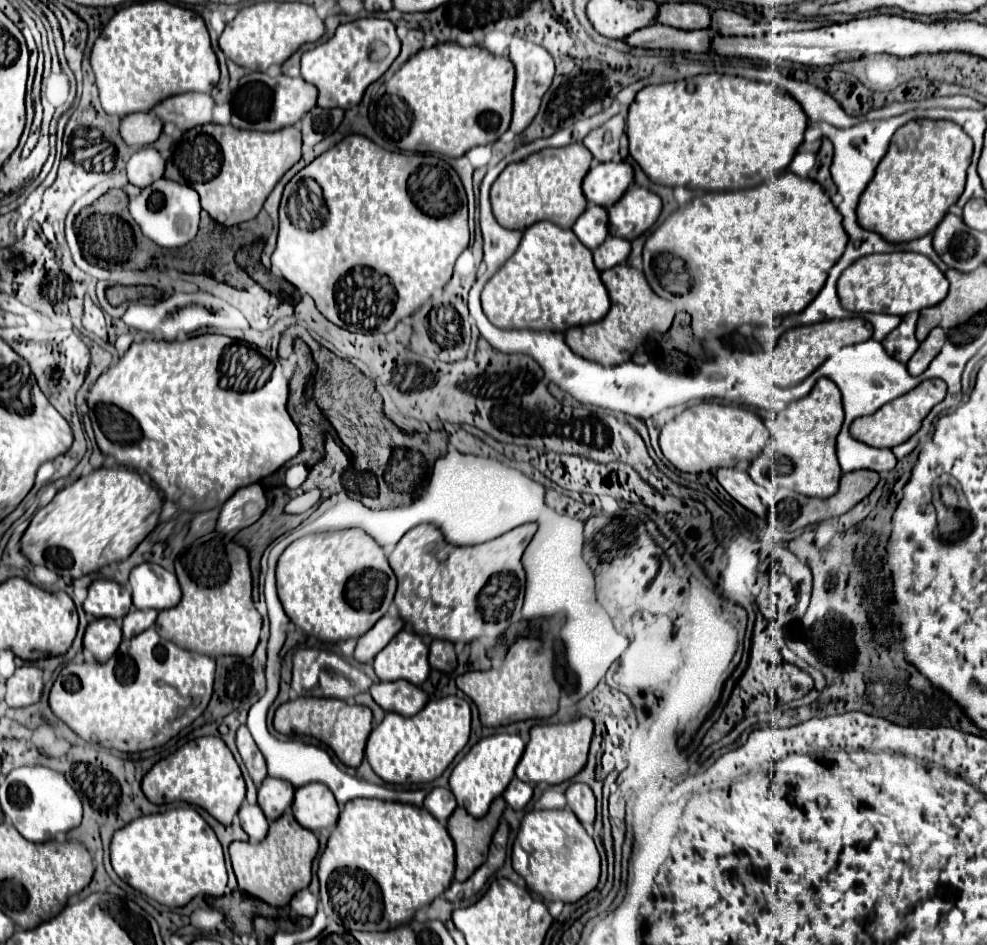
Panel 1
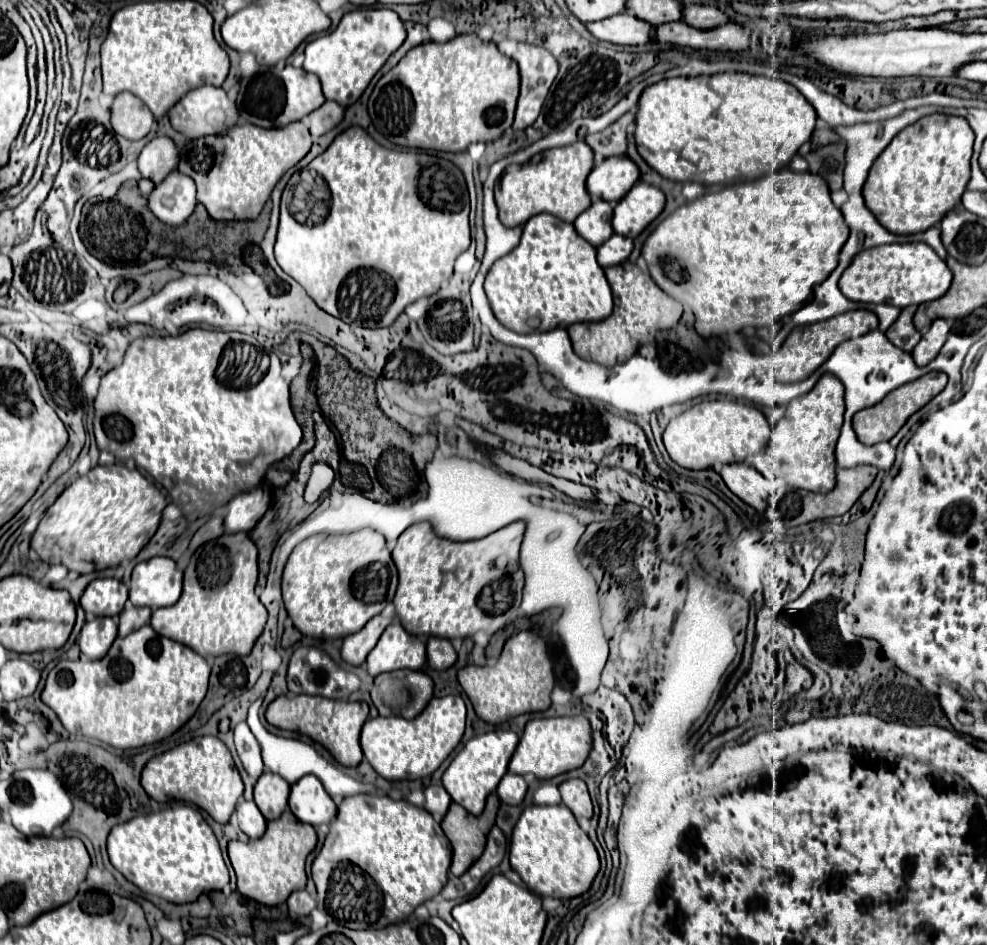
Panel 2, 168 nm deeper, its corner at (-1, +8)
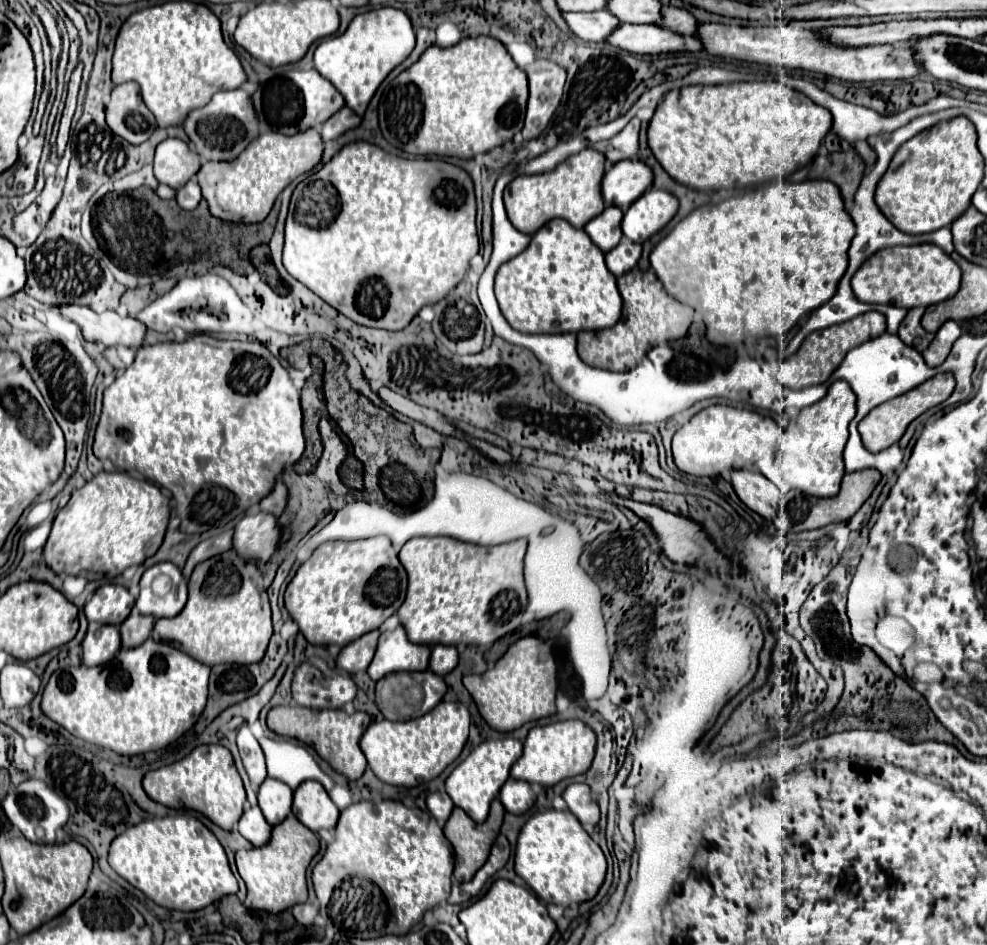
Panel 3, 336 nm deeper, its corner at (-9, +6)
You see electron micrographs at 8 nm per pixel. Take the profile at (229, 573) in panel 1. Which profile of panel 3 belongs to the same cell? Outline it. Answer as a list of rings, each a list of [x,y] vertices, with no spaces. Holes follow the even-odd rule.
[[[233,548],[201,562],[189,578],[189,600],[185,608],[173,618],[159,618],[153,628],[153,638],[185,650],[207,666],[223,662],[259,662],[271,634],[271,608],[263,586],[263,574],[251,560],[241,558]]]

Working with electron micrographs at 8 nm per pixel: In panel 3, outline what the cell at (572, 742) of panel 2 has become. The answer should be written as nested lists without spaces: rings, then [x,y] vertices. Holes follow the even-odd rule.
[[[565,720],[565,722],[535,726],[529,730],[523,756],[513,764],[511,776],[525,782],[555,786],[563,778],[573,778],[577,774],[587,772],[593,762],[593,754],[595,754],[595,734],[581,720]]]

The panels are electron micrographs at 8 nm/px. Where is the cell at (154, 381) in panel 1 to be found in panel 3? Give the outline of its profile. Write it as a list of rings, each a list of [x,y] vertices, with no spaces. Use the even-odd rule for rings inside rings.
[[[195,334],[187,338],[185,342],[159,342],[153,346],[141,346],[135,354],[135,362],[115,378],[115,382],[105,390],[103,394],[103,412],[101,420],[95,430],[95,444],[93,452],[99,460],[111,460],[117,468],[123,470],[137,470],[145,478],[153,480],[155,484],[167,488],[175,498],[177,516],[181,518],[181,530],[187,534],[195,532],[207,532],[217,526],[225,526],[237,516],[241,516],[249,506],[257,504],[261,498],[265,498],[273,486],[277,476],[283,472],[287,464],[295,464],[303,450],[305,450],[305,438],[301,428],[301,406],[299,406],[299,390],[293,386],[287,370],[281,366],[281,362],[259,342],[241,342],[241,340],[217,340],[209,334]]]

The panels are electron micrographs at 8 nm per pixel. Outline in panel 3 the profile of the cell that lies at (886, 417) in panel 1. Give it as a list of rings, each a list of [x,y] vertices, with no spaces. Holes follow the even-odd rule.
[[[941,372],[933,378],[929,378],[927,382],[919,384],[917,388],[913,388],[911,392],[903,394],[903,396],[897,396],[893,400],[887,400],[885,404],[879,404],[877,408],[873,408],[861,422],[859,422],[859,434],[863,438],[863,446],[869,450],[869,452],[881,452],[885,450],[887,446],[895,444],[907,430],[907,426],[917,418],[921,416],[925,410],[941,404],[943,400],[947,400],[951,396],[955,388],[955,378],[951,372]]]

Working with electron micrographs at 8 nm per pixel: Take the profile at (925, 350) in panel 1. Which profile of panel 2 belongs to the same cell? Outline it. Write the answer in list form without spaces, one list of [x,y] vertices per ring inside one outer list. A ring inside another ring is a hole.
[[[937,318],[937,320],[929,326],[929,330],[923,334],[921,342],[919,342],[919,344],[913,348],[913,352],[911,352],[917,366],[927,366],[927,364],[939,354],[939,350],[943,348],[943,344],[945,344],[945,340],[947,340],[949,330],[951,330],[951,326],[949,326],[949,322],[943,320],[943,318]]]

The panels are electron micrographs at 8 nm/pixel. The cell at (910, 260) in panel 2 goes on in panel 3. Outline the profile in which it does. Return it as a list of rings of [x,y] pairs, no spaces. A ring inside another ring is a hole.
[[[933,244],[883,248],[869,256],[853,274],[851,286],[855,296],[867,304],[891,304],[899,308],[917,308],[943,302],[957,294],[961,270],[949,254]]]

